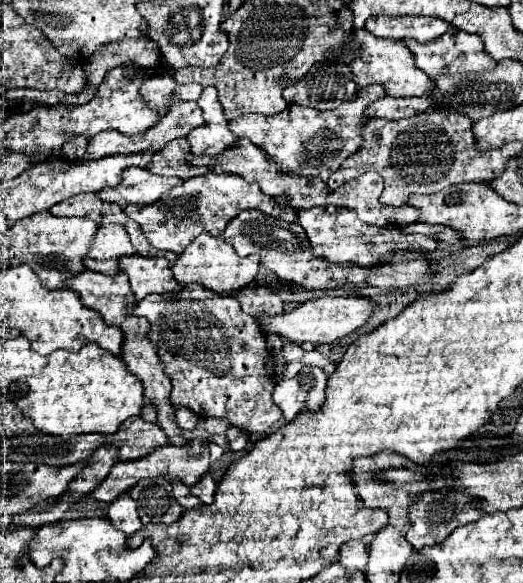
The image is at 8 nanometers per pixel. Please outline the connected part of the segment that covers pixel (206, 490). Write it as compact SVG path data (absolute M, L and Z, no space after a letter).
M205 474L197 484L191 486L191 492L203 502L203 504L211 504L213 502L213 494L215 494L215 482L211 478L211 474Z

